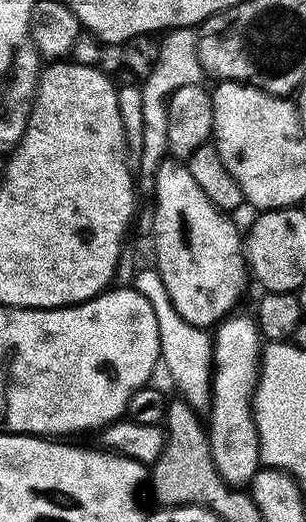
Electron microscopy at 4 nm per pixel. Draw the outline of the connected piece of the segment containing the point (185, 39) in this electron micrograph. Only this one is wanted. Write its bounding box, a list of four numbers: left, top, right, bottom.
[143,29,208,165]

